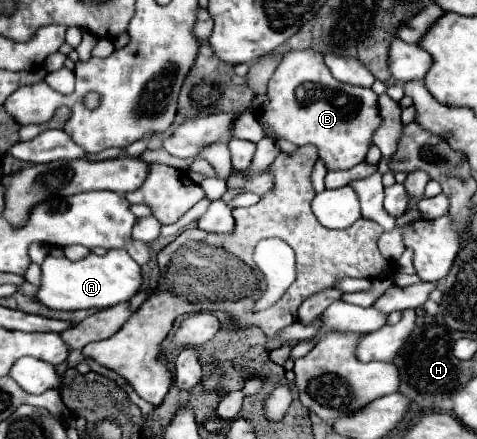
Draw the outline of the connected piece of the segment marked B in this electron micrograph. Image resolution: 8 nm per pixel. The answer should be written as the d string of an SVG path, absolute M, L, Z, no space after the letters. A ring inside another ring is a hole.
M290 50L268 82L268 104L260 110L258 122L262 128L270 128L276 138L284 138L296 146L318 146L328 170L348 170L366 160L372 134L380 126L376 100L378 96L372 88L334 80L320 52Z

